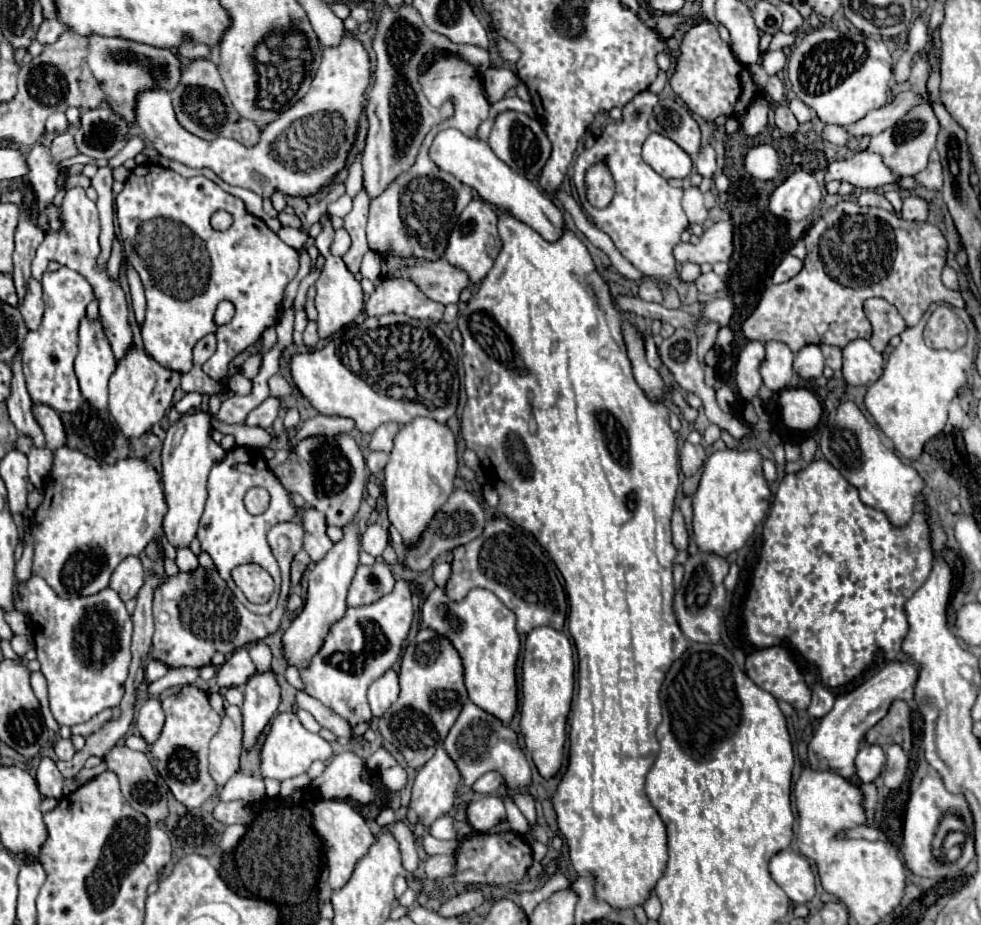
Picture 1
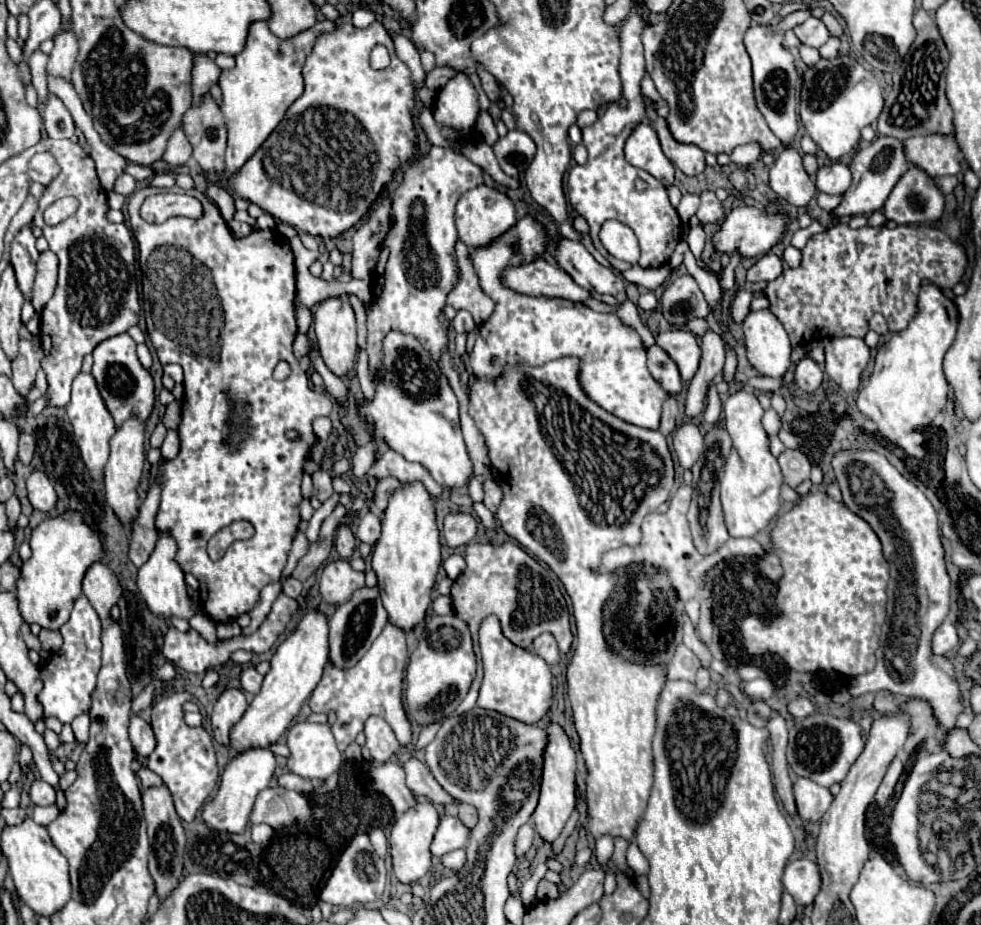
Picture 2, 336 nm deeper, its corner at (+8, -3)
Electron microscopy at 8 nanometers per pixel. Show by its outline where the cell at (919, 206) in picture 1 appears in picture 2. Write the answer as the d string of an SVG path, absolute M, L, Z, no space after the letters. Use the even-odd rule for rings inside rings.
M910 164L884 202L882 212L896 224L934 222L944 212L944 194L924 170Z

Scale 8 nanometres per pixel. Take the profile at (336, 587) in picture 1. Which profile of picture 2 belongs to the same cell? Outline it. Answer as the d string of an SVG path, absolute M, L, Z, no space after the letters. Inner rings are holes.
M310 610L298 622L298 628L278 646L272 656L272 668L264 676L262 690L248 704L242 720L230 732L230 748L234 752L244 752L250 748L268 748L282 738L290 728L292 720L298 716L302 702L312 694L322 670L328 662L328 620L322 612Z

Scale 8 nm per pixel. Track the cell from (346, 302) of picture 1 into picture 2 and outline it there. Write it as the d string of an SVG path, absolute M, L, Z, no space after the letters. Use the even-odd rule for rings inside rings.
M328 298L324 302L320 302L314 308L314 330L318 336L318 350L320 356L324 358L326 366L330 368L330 372L334 372L336 376L346 376L356 360L358 354L358 346L356 346L356 318L354 318L354 310L352 306L342 300L342 298Z

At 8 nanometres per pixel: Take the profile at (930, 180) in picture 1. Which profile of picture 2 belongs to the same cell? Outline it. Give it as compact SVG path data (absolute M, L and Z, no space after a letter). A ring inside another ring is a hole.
M930 134L912 136L904 140L904 154L910 162L918 164L932 178L952 176L960 172L958 144L954 134Z

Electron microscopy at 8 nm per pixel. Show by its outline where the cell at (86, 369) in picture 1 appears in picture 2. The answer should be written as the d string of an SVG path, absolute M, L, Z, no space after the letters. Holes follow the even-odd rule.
M80 372L74 378L72 398L66 404L66 412L68 412L68 418L74 426L74 436L76 436L78 448L80 448L80 456L86 464L90 478L102 480L104 478L104 466L106 466L108 456L110 456L110 438L114 436L116 426L114 426L114 420L110 420L110 412L106 412L106 406L102 404L102 398L98 396L98 388L96 388L94 378L90 374Z

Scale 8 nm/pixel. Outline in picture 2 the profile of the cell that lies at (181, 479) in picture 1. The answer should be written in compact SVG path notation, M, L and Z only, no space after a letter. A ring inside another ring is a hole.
M160 536L150 560L138 570L138 588L140 588L142 598L146 600L146 606L150 608L150 612L154 616L164 618L164 620L170 620L172 616L190 620L196 614L198 604L186 592L184 572L182 572L182 568L178 568L174 554L176 554L176 544L174 544L172 536Z

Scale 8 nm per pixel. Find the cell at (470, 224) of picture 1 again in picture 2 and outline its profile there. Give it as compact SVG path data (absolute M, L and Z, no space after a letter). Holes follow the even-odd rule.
M480 184L480 186L468 190L456 206L458 234L460 234L462 242L468 248L478 248L478 246L490 244L496 236L500 236L502 232L506 232L514 224L516 224L516 206L514 206L514 202L506 194L502 194L496 188L490 188L486 184Z

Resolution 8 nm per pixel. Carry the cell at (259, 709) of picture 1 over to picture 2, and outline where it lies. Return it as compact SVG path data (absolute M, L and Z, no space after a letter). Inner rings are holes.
M256 748L256 750L246 750L242 754L234 754L222 774L220 788L212 802L202 806L202 820L210 830L216 832L230 832L230 834L242 834L246 826L250 824L250 812L254 806L254 800L260 790L268 788L274 776L276 760L270 750Z

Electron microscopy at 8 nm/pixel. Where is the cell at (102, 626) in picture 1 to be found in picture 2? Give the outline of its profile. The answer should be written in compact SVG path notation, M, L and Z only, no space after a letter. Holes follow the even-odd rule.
M80 596L74 604L68 624L60 628L60 634L64 638L62 648L52 654L52 662L42 666L44 688L38 694L38 700L44 706L44 716L56 716L62 724L70 724L78 714L90 710L90 694L96 688L96 674L100 670L100 632L102 626L98 614L86 596Z

